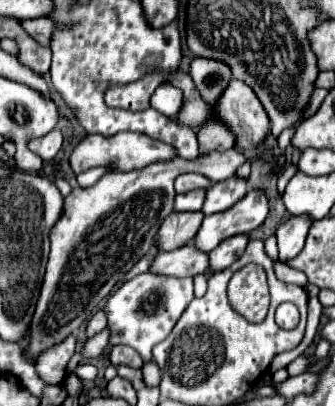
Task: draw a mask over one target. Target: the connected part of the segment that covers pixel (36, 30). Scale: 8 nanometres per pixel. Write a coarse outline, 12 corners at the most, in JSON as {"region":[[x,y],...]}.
{"region":[[48,17],[22,21],[22,29],[50,47],[52,27],[56,23]]}

